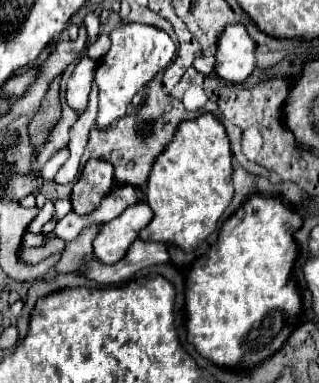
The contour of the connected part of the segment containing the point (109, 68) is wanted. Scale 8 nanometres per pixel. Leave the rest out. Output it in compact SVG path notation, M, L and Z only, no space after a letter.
M121 23L111 33L111 49L101 59L95 81L99 87L99 115L97 125L101 129L109 127L113 121L121 119L131 105L131 99L137 91L141 91L145 85L149 85L157 73L161 73L173 59L175 45L171 37L153 25L143 23Z

